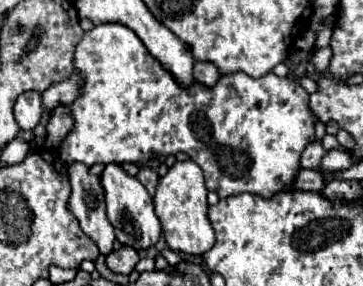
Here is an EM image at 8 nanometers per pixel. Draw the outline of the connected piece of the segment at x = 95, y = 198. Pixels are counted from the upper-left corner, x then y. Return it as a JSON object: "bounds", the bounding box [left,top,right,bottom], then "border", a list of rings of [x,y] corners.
{"bounds":[68,163,114,255],"border":[[[72,163],[68,167],[70,175],[70,199],[68,209],[78,219],[82,231],[96,241],[102,255],[112,251],[114,245],[114,229],[106,217],[104,193],[100,185],[100,177],[88,173],[88,165]]]}

